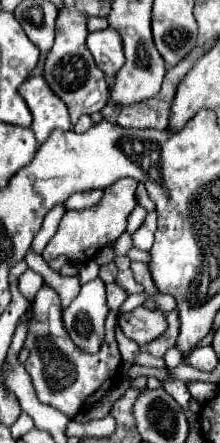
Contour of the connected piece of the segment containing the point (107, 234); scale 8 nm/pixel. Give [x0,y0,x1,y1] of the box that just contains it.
[43,178,137,262]

